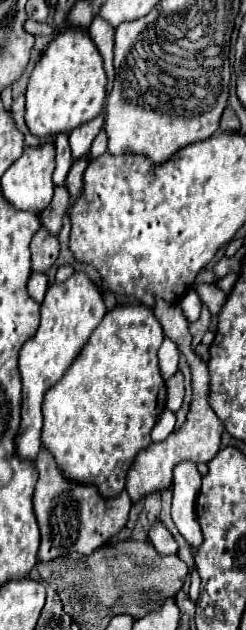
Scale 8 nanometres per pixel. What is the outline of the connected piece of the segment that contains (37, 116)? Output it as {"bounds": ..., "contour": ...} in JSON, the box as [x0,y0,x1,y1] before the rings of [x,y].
{"bounds":[26,28,106,136],"contour":[[[80,28],[60,32],[40,62],[34,66],[26,90],[26,126],[34,136],[52,136],[72,132],[84,122],[96,118],[104,108],[106,74],[102,70],[102,56],[92,38]]]}

